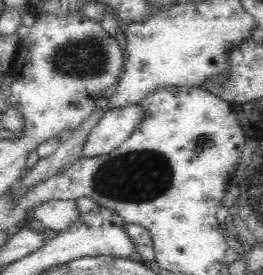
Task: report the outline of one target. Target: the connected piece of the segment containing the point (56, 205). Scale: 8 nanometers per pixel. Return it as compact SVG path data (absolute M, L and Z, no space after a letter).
M58 199L44 202L32 210L33 219L38 220L48 233L56 234L66 228L70 228L78 220L81 213L78 212L76 201Z

